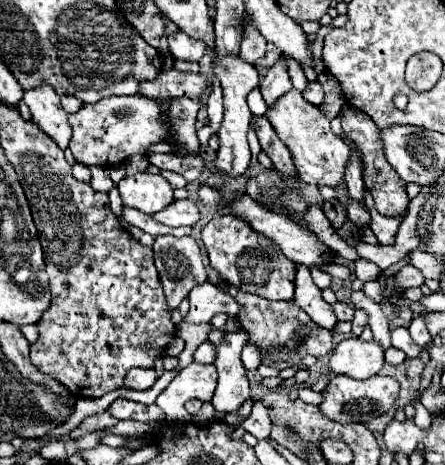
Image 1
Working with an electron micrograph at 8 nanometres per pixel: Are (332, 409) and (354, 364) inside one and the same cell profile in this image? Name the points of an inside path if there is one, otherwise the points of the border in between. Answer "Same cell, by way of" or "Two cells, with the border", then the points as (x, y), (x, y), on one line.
Two cells, with the border (337, 374), (354, 377), (354, 379), (368, 379), (368, 377), (374, 377), (374, 375), (379, 374)

